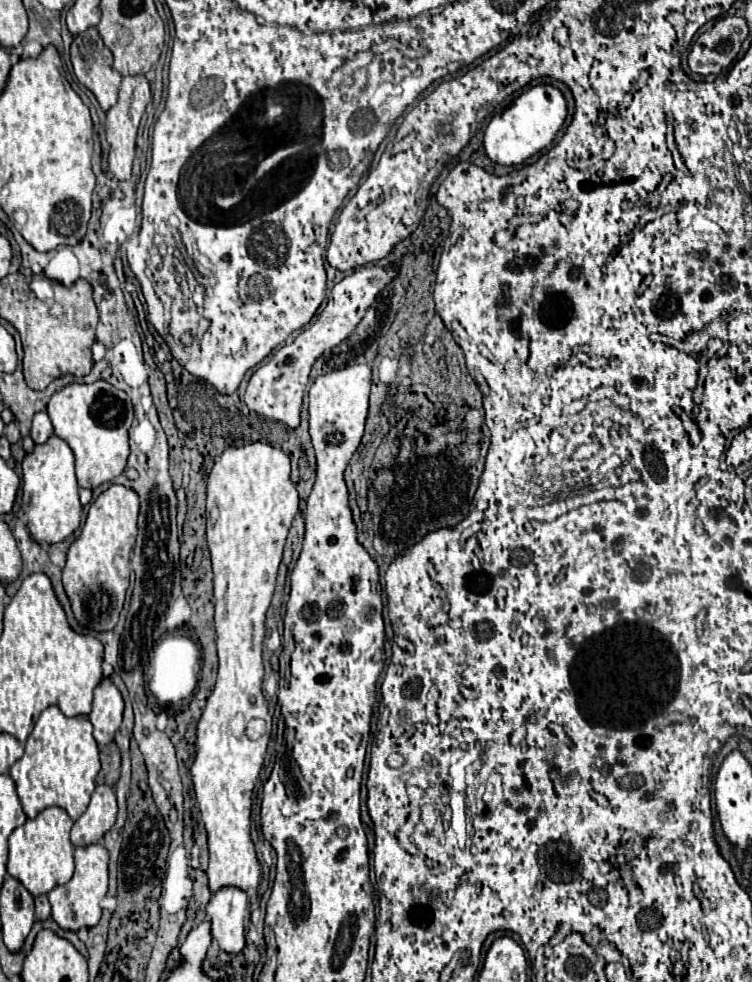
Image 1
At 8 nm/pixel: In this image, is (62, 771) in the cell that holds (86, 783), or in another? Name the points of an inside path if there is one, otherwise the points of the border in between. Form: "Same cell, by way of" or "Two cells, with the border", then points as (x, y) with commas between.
Same cell, by way of (77, 782)

